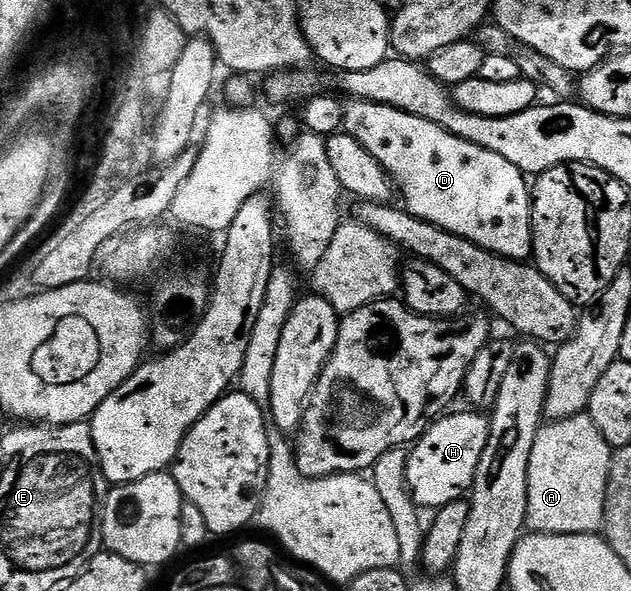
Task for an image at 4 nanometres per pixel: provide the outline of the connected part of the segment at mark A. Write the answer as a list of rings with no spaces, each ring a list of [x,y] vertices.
[[[586,413],[543,424],[535,435],[527,470],[527,530],[543,535],[597,534],[604,523],[605,489],[613,450]]]

